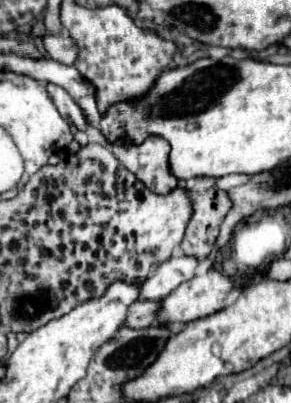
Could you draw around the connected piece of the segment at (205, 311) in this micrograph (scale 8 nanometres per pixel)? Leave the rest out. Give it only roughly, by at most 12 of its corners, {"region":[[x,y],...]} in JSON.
{"region":[[210,269],[160,301],[158,325],[212,315],[234,283]]}

